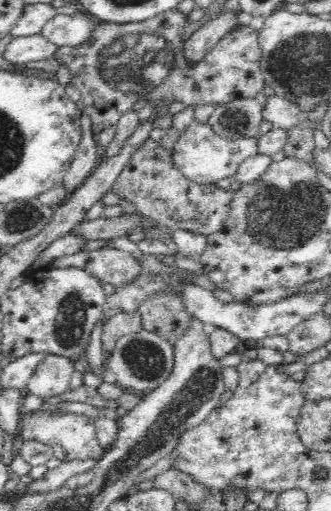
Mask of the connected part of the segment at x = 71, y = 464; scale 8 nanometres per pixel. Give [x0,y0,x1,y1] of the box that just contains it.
[21,458,98,494]

